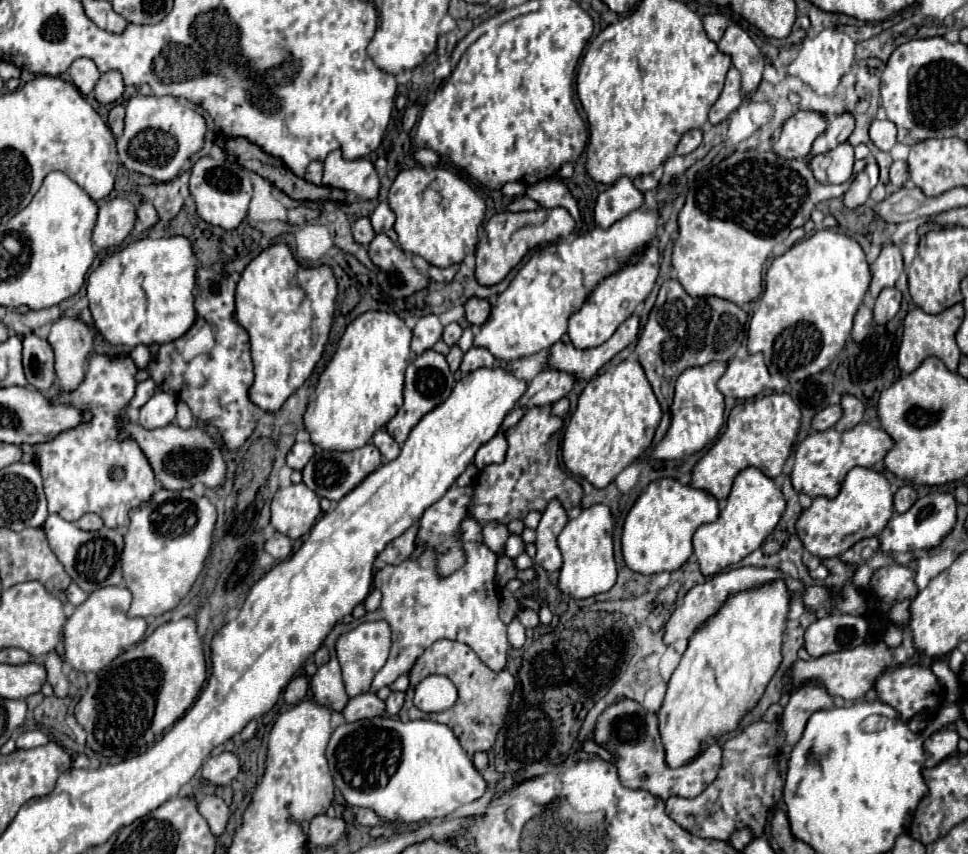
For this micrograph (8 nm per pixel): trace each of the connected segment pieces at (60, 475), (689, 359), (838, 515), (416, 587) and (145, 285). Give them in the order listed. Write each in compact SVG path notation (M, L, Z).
M92 353L82 385L72 393L58 393L52 397L54 403L70 403L78 409L90 409L94 417L90 423L82 423L60 433L54 441L34 447L38 455L36 465L44 479L48 513L58 513L66 521L78 521L86 513L96 513L104 519L106 527L116 529L128 527L130 509L146 503L152 497L156 481L144 453L130 439L116 441L118 417L122 417L122 409L134 397L134 373L136 365L126 353L122 353L118 359L104 353Z
M668 279L660 287L654 309L648 315L644 331L636 345L636 355L654 389L662 411L668 411L674 397L674 383L688 367L706 365L710 361L730 361L744 339L748 315L734 303L718 297L690 297L684 287Z
M854 467L846 475L846 481L842 483L838 497L834 499L816 497L812 505L800 515L796 529L804 547L814 557L830 559L830 557L840 557L860 539L876 537L886 527L892 513L894 505L892 505L892 491L888 479L882 473L876 473L874 469Z
M466 517L462 523L462 547L466 551L466 565L460 567L450 577L436 575L436 553L424 551L414 561L404 561L400 565L386 565L376 571L374 587L382 591L380 609L366 613L370 621L384 619L392 629L392 651L388 663L376 673L372 681L372 691L376 693L380 687L394 683L402 673L408 673L414 661L438 639L460 641L468 645L480 661L494 669L502 671L506 665L508 639L506 625L498 617L498 585L494 581L494 555L482 543L482 527Z
M146 237L116 251L88 277L86 289L96 329L110 345L128 349L180 339L196 321L196 271L198 259L186 237Z

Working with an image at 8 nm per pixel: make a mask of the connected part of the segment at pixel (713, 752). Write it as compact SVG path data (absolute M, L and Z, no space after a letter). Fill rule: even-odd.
M626 697L614 701L600 713L594 727L594 741L612 753L622 785L630 789L646 789L660 799L668 799L670 795L698 797L716 779L722 761L722 749L712 743L690 763L676 769L668 767L658 733L658 715Z

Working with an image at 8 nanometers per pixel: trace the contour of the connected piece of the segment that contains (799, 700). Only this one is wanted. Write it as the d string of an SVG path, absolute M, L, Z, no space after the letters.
M806 683L806 685L798 687L790 695L790 701L784 707L784 715L782 715L786 745L794 747L798 743L798 739L802 737L802 731L806 727L806 721L812 713L830 709L830 707L832 707L832 697L826 693L826 689L822 685Z

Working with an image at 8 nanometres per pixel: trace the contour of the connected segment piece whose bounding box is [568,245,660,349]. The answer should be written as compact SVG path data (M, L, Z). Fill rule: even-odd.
M648 245L648 249L642 255L638 255L638 259L630 261L622 271L602 279L602 283L598 283L598 287L586 299L582 309L570 317L568 335L572 345L576 349L592 349L608 341L620 327L620 323L624 323L634 313L634 309L650 295L658 277L658 269L660 269L660 253L654 245Z

